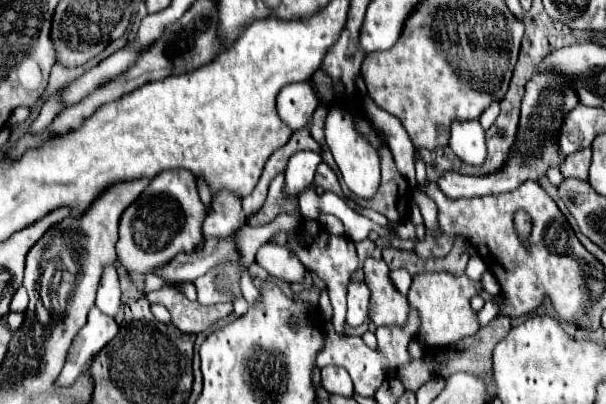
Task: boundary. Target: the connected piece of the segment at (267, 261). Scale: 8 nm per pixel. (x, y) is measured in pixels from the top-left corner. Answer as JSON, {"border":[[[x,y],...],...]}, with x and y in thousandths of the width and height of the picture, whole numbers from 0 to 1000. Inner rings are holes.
{"border":[[[449,599],[436,604],[426,619],[422,649],[436,668],[442,668],[446,683],[452,683],[459,693],[472,693],[479,703],[495,703],[502,688],[502,673],[505,673],[505,663],[492,644],[492,634],[485,634],[472,609],[459,609]]]}

